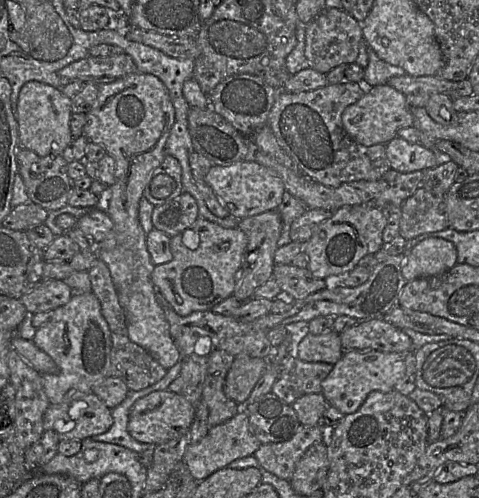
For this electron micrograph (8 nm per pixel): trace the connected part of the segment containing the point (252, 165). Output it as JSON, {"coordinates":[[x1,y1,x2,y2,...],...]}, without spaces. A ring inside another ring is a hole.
{"coordinates":[[253,161,213,165,206,174,205,180,229,214,238,220,276,210,285,192,284,183,275,172]]}

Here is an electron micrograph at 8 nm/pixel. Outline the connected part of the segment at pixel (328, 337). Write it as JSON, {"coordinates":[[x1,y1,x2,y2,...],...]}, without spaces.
{"coordinates":[[335,331,320,335,308,332,296,344,296,356,306,362,325,362,335,365,343,353,340,334]]}

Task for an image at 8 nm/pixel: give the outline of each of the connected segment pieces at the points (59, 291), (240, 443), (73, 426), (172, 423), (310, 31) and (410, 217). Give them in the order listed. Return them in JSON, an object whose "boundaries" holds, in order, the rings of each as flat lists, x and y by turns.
{"boundaries":[[[42,279,19,300,28,313,36,314,56,310,65,305,71,297,71,289,63,280]],[[242,409,225,423,211,427,208,434,198,443,186,447,183,462,192,477,201,482,219,469,227,467,240,458,253,456,261,442,252,434,247,411]],[[73,392,57,404,49,404,43,416,44,431,52,431,61,441,83,441,107,432,113,425,111,409,93,393]],[[158,390,138,399,129,412,128,432,138,442,159,445,188,433,195,418,193,406,180,393]],[[326,8,306,24,304,53,310,68,327,74,341,64,354,63,362,41,362,22,357,21,344,9]],[[419,187,400,207,399,235,406,240,447,227,444,196,433,195,423,187]]]}

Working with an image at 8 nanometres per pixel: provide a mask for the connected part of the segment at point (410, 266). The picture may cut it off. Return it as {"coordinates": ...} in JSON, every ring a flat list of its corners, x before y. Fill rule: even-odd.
{"coordinates":[[426,238,406,255,402,275,407,282,442,274,457,264,455,245,443,238]]}

